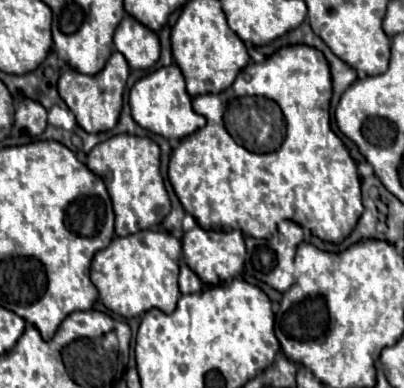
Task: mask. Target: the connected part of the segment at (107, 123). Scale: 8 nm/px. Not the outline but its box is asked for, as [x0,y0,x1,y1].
[58,52,128,134]

